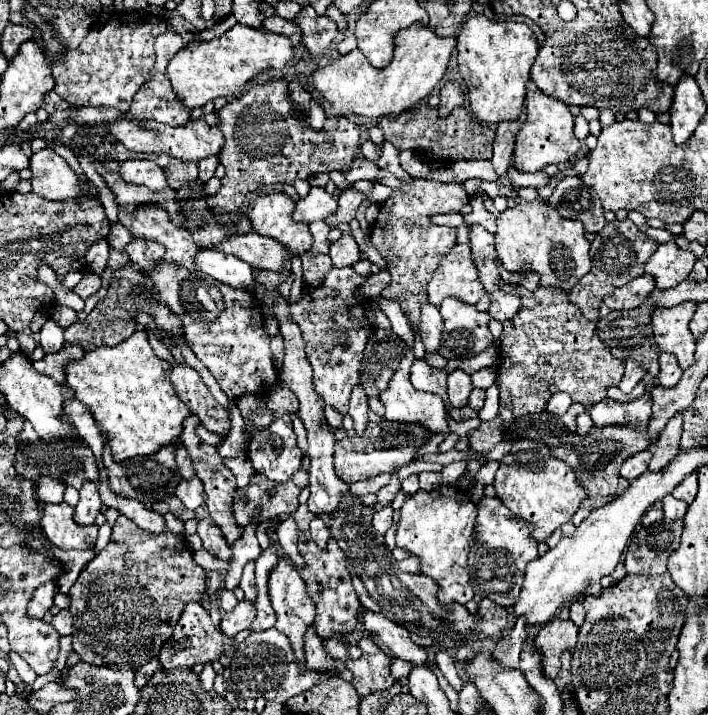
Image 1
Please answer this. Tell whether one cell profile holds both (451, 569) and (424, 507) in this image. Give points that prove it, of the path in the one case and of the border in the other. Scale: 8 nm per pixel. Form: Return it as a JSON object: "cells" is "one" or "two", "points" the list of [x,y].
{"cells":"one","points":[[450,570]]}

